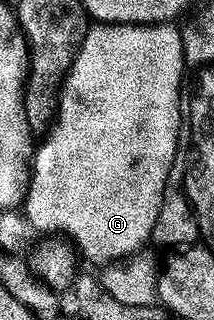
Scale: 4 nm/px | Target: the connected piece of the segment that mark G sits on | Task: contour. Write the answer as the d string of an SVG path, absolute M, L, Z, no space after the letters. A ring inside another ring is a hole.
M172 22L157 23L97 23L89 27L80 51L76 54L76 61L68 71L64 86L60 90L60 107L56 110L56 119L52 121L44 140L39 141L32 157L32 167L28 177L28 195L22 201L22 212L27 223L45 232L64 228L75 242L79 253L88 260L93 260L96 266L105 262L117 260L122 256L131 255L143 249L144 243L149 243L152 229L156 227L156 219L160 213L160 203L164 197L164 187L170 174L170 166L174 162L176 143L180 133L180 86L184 74L184 51L180 41L181 29Z

